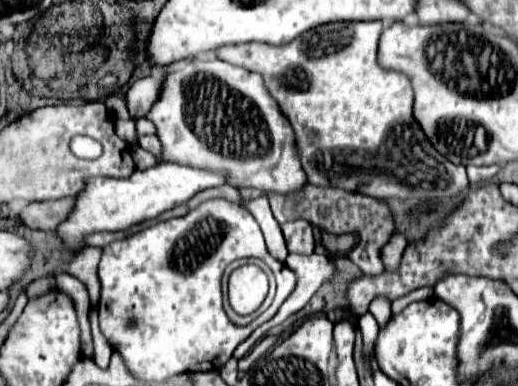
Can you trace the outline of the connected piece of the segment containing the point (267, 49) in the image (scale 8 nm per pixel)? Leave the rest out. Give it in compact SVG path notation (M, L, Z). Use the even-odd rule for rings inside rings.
M381 21L327 23L281 47L267 43L225 45L217 49L217 57L263 73L267 89L293 125L303 169L313 185L359 191L375 199L431 199L457 195L469 181L475 185L493 179L499 171L497 165L469 165L467 179L465 167L449 163L427 141L413 117L411 79L377 65L381 31ZM355 151L367 151L363 163Z

